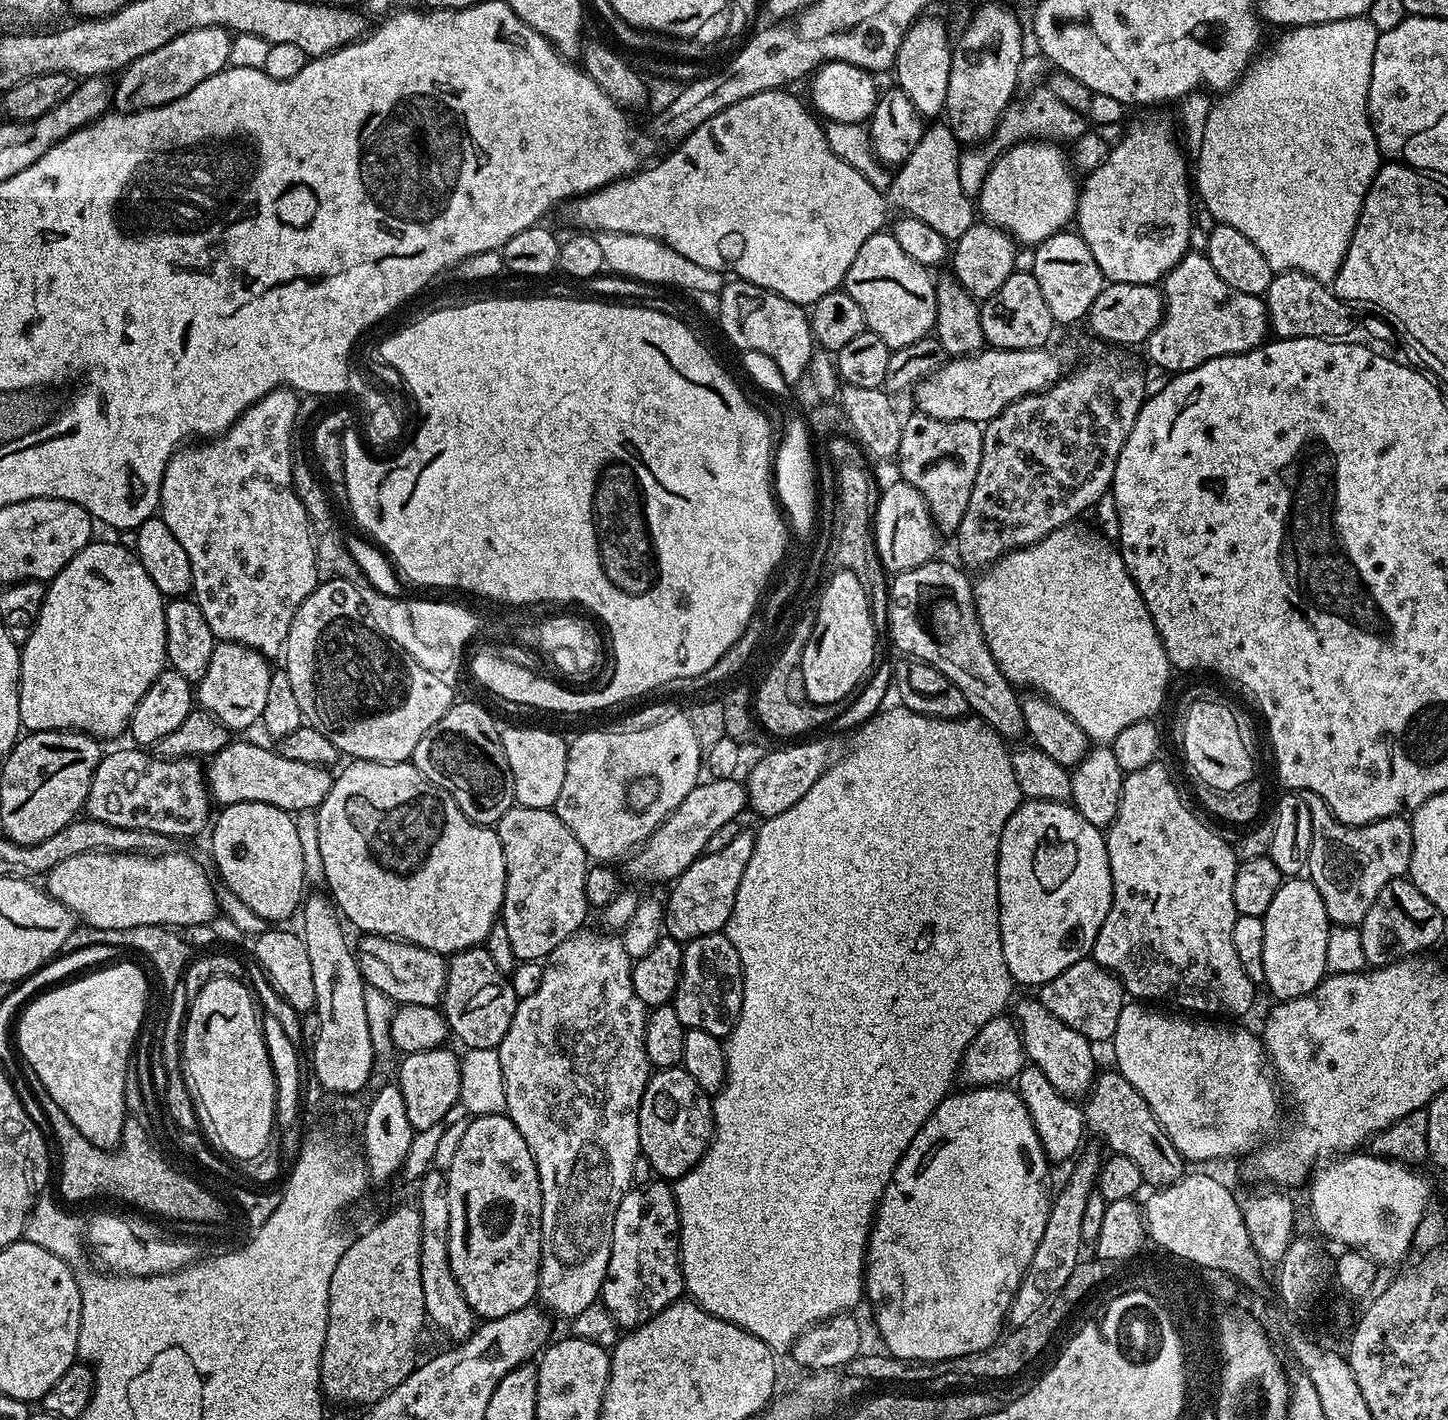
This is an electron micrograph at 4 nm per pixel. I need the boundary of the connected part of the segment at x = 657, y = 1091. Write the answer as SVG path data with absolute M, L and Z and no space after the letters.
M683 1066L661 1068L649 1075L638 1110L638 1138L641 1157L648 1159L657 1177L675 1182L704 1156L714 1139L712 1101Z

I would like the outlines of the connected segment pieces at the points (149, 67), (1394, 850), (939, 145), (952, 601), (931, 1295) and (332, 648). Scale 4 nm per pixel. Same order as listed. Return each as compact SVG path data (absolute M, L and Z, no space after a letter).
M199 28L178 34L178 38L166 42L166 46L158 46L158 50L150 50L150 54L142 54L142 58L130 62L119 73L116 92L114 88L110 96L115 111L141 112L166 106L182 98L182 94L190 94L198 82L206 82L206 78L229 67L232 37L233 33L226 28Z
M1306 792L1303 798L1306 806L1310 806L1312 823L1307 879L1322 894L1322 906L1326 906L1333 925L1359 926L1370 906L1374 906L1382 886L1407 877L1412 853L1411 823L1404 816L1391 816L1369 824L1343 824L1318 794Z
M932 122L925 127L924 136L918 142L918 146L914 146L914 154L910 154L906 165L906 171L908 171L907 215L926 222L926 226L938 230L938 234L942 234L945 240L949 242L954 242L959 236L966 234L966 230L974 222L974 216L972 216L973 201L962 190L962 182L958 182L958 166L961 155L961 145L954 138L952 131L948 129L947 123Z
M933 558L916 569L891 577L887 631L892 631L893 642L898 651L905 652L905 657L923 660L946 674L962 690L969 709L1001 738L1019 741L1025 735L1022 700L1019 695L1016 697L1017 689L1004 677L986 646L980 623L976 621L973 581L963 567L940 559Z
M1008 1086L965 1087L962 1091L964 1092L953 1091L944 1097L896 1163L868 1234L868 1255L864 1269L866 1300L872 1303L872 1308L876 1311L876 1328L884 1339L884 1348L898 1359L929 1362L956 1359L985 1351L995 1344L1002 1332L1000 1327L1005 1327L1008 1308L1026 1274L1026 1266L1030 1266L1030 1258L1034 1258L1034 1250L1038 1250L1042 1230L1046 1230L1052 1209L1052 1196L1047 1184L1050 1161L1042 1150L1038 1130L1034 1130L1034 1122L1020 1093Z
M325 579L323 582L317 583L316 589L298 606L298 610L294 614L294 622L290 622L288 637L282 649L282 661L284 660L282 668L290 678L290 686L298 701L298 710L302 710L305 721L311 727L322 730L322 734L326 734L326 738L330 738L330 742L334 742L334 746L345 757L352 756L348 758L353 761L369 760L379 764L403 764L411 761L422 734L426 734L426 730L430 730L430 726L434 726L434 722L438 722L438 718L442 718L442 714L451 710L454 703L452 688L444 681L447 679L441 673L426 670L426 666L422 666L415 658L401 652L395 644L386 639L384 633L370 619L369 613L368 616L364 613L364 600L360 597L360 591L361 589L357 585L345 580Z

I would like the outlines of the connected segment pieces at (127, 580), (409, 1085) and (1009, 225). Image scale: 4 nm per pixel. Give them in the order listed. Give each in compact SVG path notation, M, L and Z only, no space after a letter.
M89 542L83 550L74 554L71 562L53 580L47 581L46 598L42 602L42 610L38 614L34 630L28 641L20 648L20 722L29 733L75 730L86 732L97 738L116 736L120 731L123 733L132 720L134 706L138 706L142 694L150 690L154 678L158 678L158 674L166 667L168 655L166 654L166 618L164 617L165 596L160 593L158 586L154 586L150 574L146 574L135 551L126 549L117 542L96 543Z
M441 1046L439 1048L431 1048L428 1052L410 1052L407 1053L403 1057L404 1060L400 1064L400 1077L398 1077L398 1083L400 1085L400 1093L402 1094L402 1102L406 1102L406 1118L410 1118L410 1126L416 1132L421 1132L422 1130L428 1129L430 1126L434 1126L435 1124L444 1124L446 1118L444 1115L447 1114L448 1111L451 1110L452 1107L457 1107L459 1098L460 1098L460 1062L461 1057L459 1055L455 1056L454 1053L448 1049L448 1046Z
M1026 140L1001 152L980 188L981 217L997 224L1021 245L1035 246L1056 232L1065 231L1076 214L1078 180L1065 149L1063 152L1060 148L1063 147L1056 142Z

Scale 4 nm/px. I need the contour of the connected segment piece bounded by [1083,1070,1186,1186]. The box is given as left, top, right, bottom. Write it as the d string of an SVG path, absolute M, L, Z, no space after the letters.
M1118 1070L1101 1071L1092 1084L1092 1091L1083 1105L1084 1118L1089 1129L1092 1128L1104 1139L1109 1153L1130 1158L1138 1170L1142 1170L1145 1185L1163 1186L1180 1180L1186 1174L1184 1156L1170 1142L1166 1130L1154 1118L1150 1106L1146 1106L1146 1098L1126 1082L1126 1078Z

